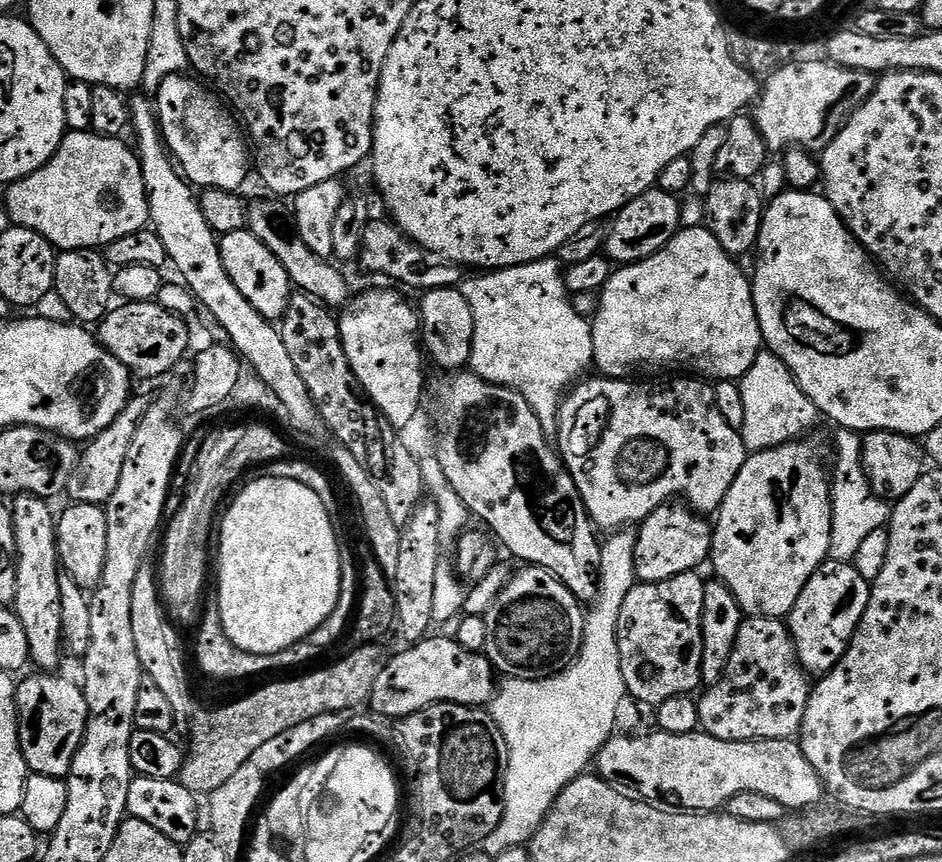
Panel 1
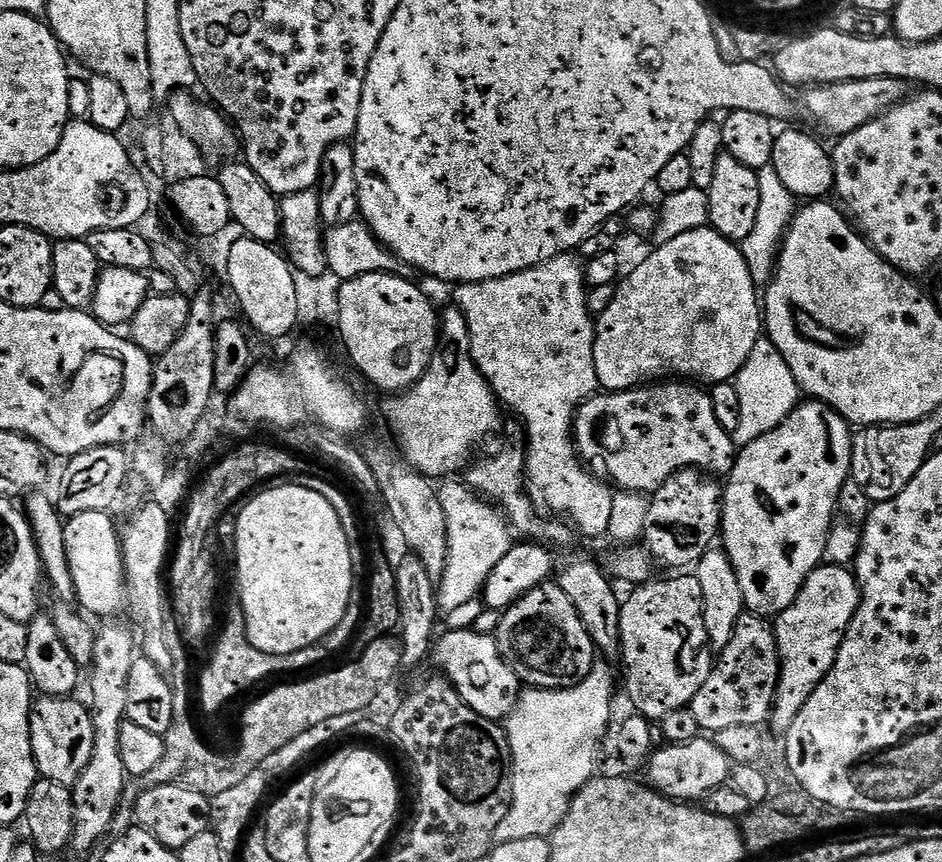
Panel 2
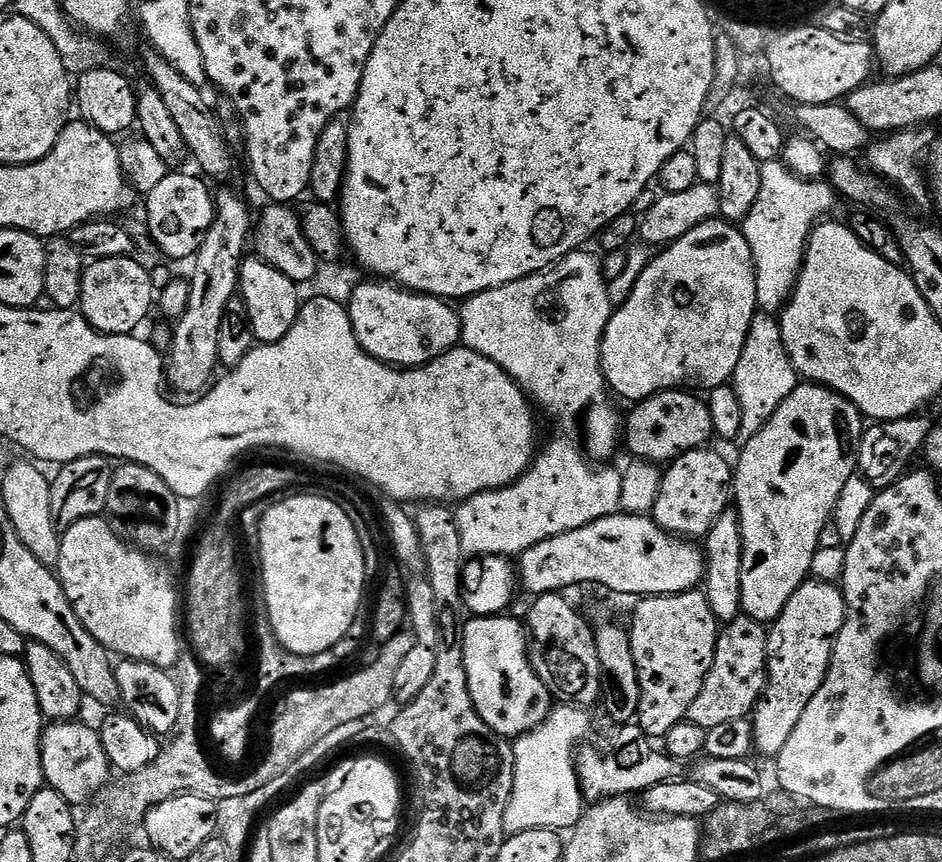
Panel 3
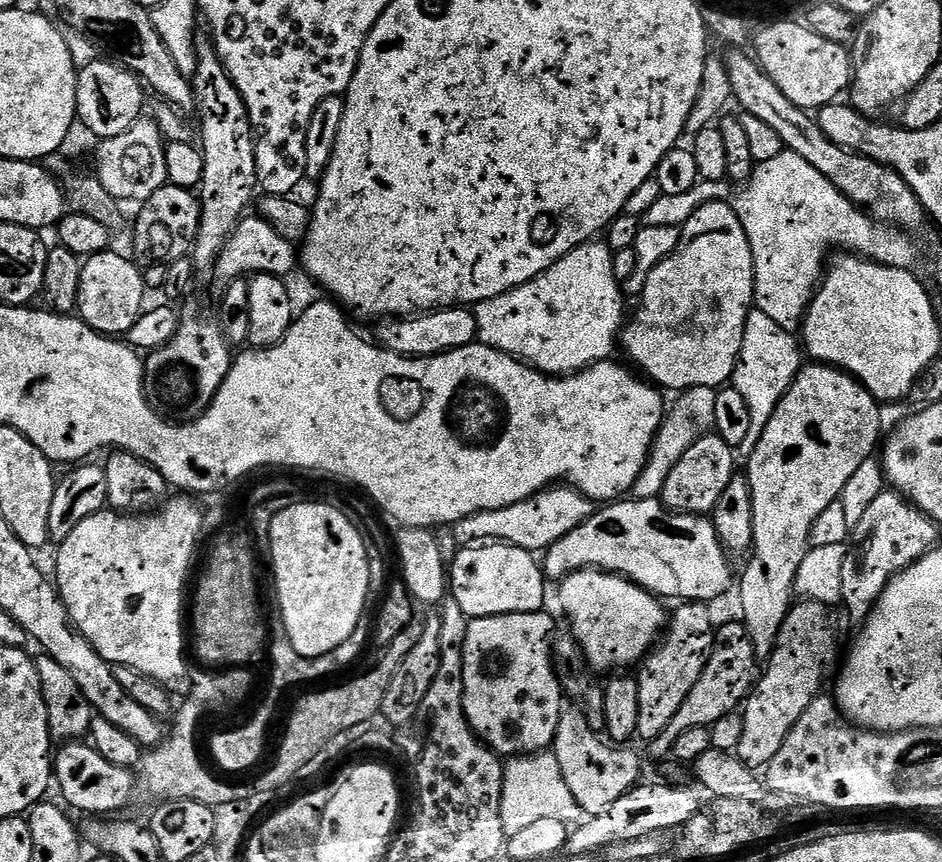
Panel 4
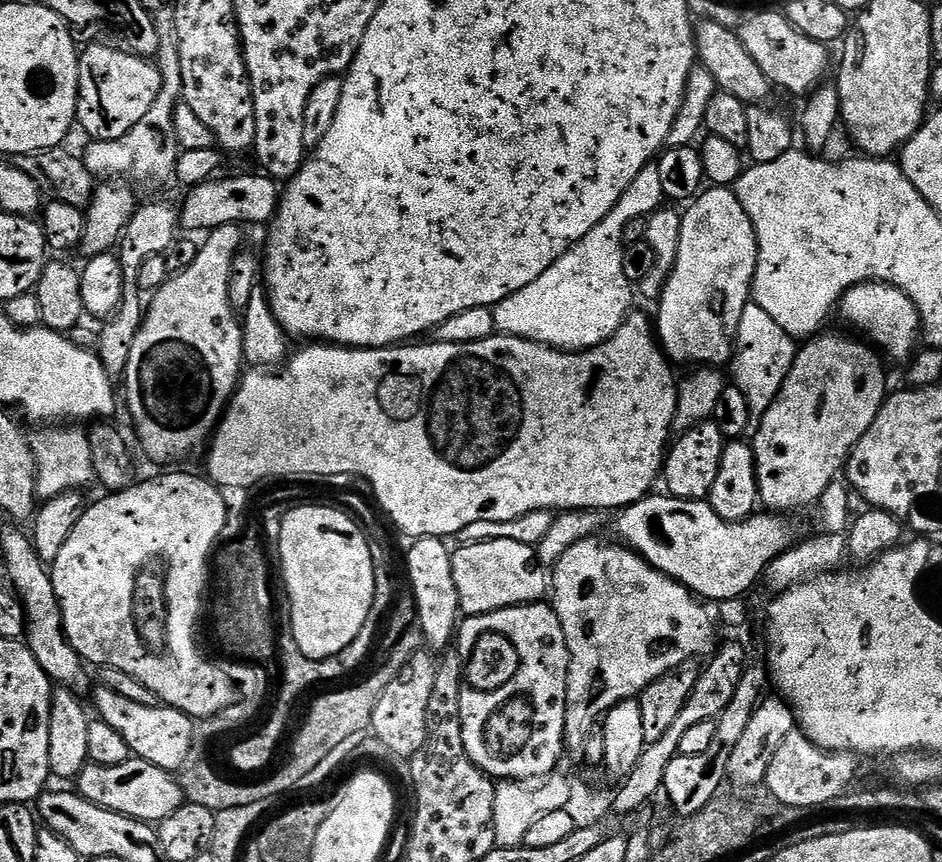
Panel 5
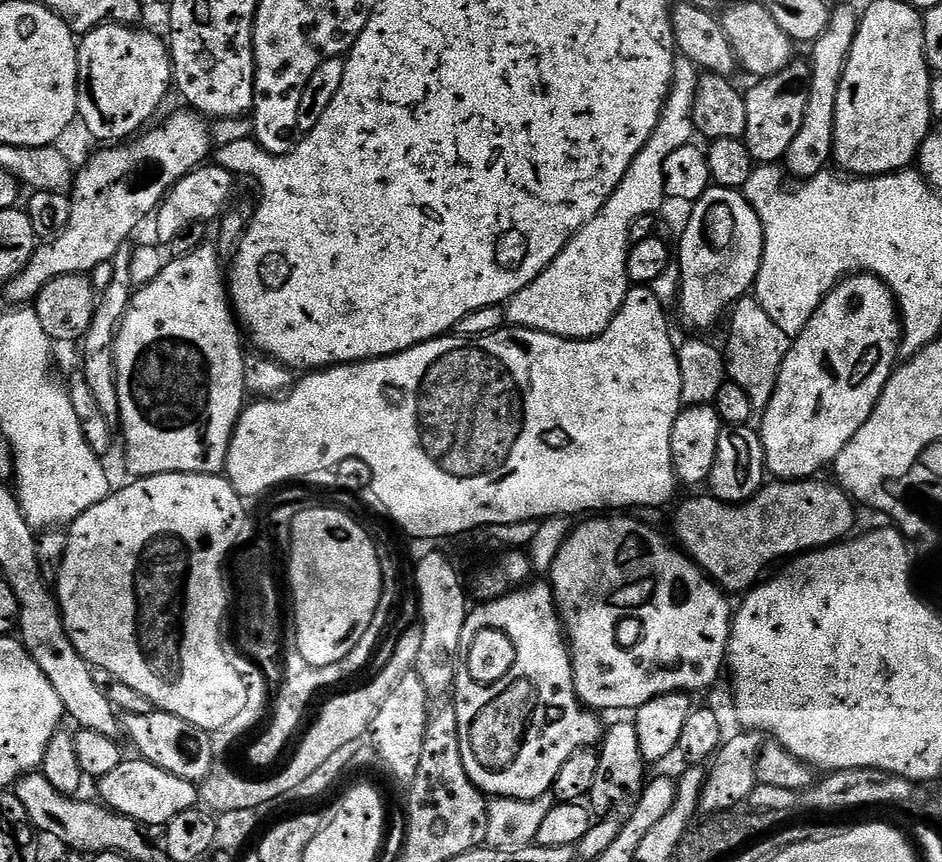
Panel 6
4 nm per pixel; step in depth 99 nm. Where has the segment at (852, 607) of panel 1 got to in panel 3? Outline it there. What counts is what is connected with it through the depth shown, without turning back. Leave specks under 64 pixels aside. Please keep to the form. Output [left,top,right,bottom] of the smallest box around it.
[750,578,843,758]

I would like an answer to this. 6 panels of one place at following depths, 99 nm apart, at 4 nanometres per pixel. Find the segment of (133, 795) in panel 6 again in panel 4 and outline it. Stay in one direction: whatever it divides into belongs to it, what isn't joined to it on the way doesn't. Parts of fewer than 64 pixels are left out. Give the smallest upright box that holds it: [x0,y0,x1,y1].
[54,742,133,818]

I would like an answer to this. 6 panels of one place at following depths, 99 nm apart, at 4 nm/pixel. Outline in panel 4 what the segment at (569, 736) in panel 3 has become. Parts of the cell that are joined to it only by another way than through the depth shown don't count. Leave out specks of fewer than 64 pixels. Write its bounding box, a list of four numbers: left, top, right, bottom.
[502,751,581,837]

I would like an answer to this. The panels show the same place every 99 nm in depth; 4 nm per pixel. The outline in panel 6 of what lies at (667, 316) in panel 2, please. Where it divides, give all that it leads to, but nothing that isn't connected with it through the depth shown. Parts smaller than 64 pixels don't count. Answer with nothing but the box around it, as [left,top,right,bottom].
[678,186,764,328]

